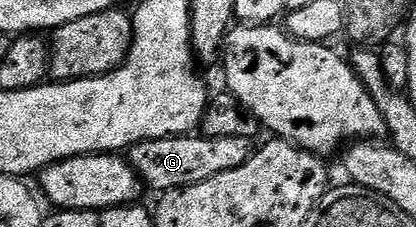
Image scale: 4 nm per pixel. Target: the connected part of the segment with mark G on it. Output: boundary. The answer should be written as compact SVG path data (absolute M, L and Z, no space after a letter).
M201 135L161 137L130 146L128 160L147 190L158 189L159 194L164 194L170 189L204 183L204 179L212 179L212 175L240 167L254 154L255 148L251 139L212 139Z

